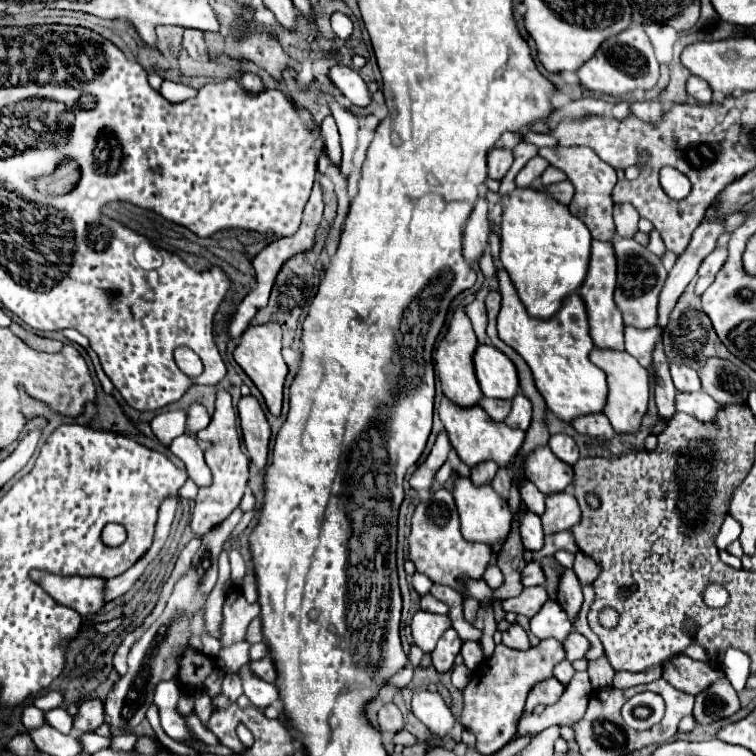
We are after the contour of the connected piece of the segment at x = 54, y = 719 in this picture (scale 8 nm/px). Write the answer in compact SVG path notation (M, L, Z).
M62 707L48 711L46 713L46 723L52 725L54 729L58 729L60 733L70 733L70 729L72 729L72 717Z

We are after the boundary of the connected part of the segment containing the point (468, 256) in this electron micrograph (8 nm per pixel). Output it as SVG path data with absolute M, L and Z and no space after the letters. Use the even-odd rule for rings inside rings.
M484 197L476 201L476 207L464 227L464 259L468 263L478 261L486 247L490 237L490 221L488 221L488 203Z

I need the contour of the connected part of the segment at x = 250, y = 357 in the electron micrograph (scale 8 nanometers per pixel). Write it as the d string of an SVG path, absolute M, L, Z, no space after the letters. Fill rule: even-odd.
M264 323L256 327L248 327L238 341L238 347L234 349L236 363L248 373L248 377L254 381L254 385L264 395L264 401L268 405L268 411L272 415L280 415L282 409L282 389L288 375L288 365L282 359L282 329L278 323Z

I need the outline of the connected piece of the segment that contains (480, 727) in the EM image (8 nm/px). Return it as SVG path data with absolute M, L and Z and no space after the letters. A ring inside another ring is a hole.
M544 639L536 647L528 651L510 649L502 643L496 645L490 659L486 659L470 677L470 683L464 687L464 709L462 709L462 725L476 735L476 749L482 755L492 755L500 751L518 729L518 721L522 717L522 709L528 693L536 683L550 679L554 667L566 659L566 651L562 643L556 639Z

